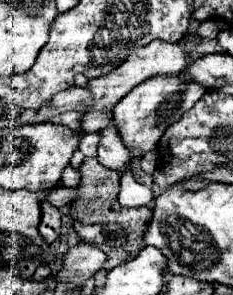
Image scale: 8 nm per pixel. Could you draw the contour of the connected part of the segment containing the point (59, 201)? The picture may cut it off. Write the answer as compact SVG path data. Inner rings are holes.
M64 185L54 187L50 193L46 193L46 201L48 201L50 205L54 205L56 209L62 209L64 205L72 203L74 199L76 199L76 191L74 191L74 189L68 189L68 187L64 187Z

